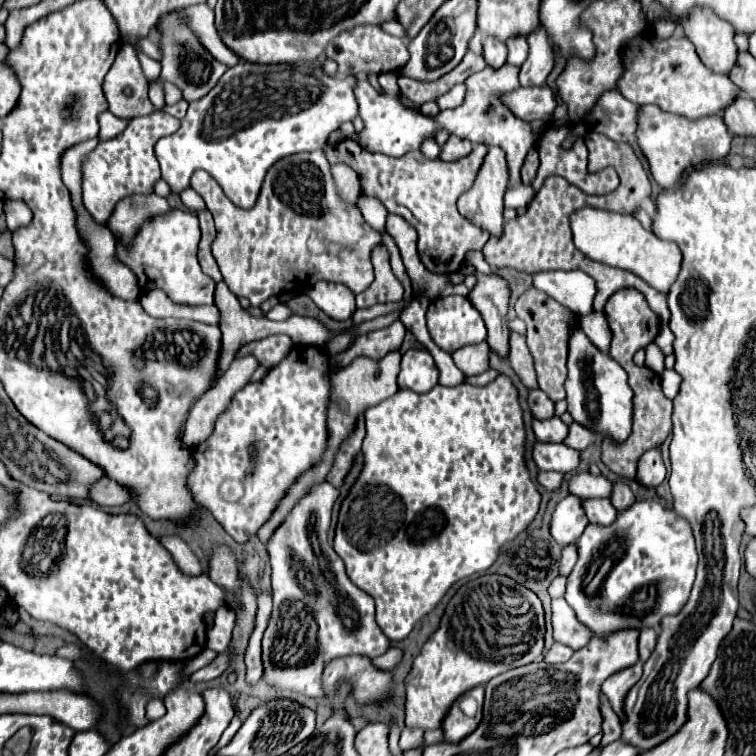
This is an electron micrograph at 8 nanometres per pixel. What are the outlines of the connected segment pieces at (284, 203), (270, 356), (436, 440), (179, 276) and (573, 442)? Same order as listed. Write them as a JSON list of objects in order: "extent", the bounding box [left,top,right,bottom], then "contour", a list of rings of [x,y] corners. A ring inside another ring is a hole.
[{"extent":[192,149,382,305],"contour":[[[324,149],[296,153],[280,159],[268,169],[262,193],[252,209],[234,209],[234,203],[226,197],[222,187],[206,173],[196,171],[192,175],[192,189],[202,195],[216,223],[216,241],[212,253],[220,265],[220,273],[234,295],[246,297],[250,305],[260,305],[272,295],[284,295],[290,291],[302,291],[320,279],[348,285],[354,293],[362,293],[374,280],[374,268],[370,257],[372,249],[382,243],[378,231],[374,231],[362,217],[360,209],[352,203],[344,203],[338,197],[334,179],[330,173],[330,161]]]},{"extent":[236,335,292,369],"contour":[[[272,335],[272,337],[266,337],[266,339],[258,339],[258,341],[250,341],[246,345],[242,345],[238,351],[236,351],[236,359],[240,357],[246,357],[246,355],[252,355],[258,359],[260,365],[264,365],[266,369],[278,365],[284,355],[288,355],[288,351],[292,349],[292,339],[288,335]]]},{"extent":[334,375,542,641],"contour":[[[500,375],[492,383],[484,387],[476,387],[470,383],[462,383],[458,387],[444,387],[436,385],[432,391],[426,395],[418,395],[412,391],[400,391],[380,405],[374,405],[366,413],[366,437],[362,443],[362,453],[364,453],[364,471],[360,473],[356,485],[350,489],[348,497],[342,503],[340,509],[340,519],[336,527],[336,537],[334,537],[334,551],[344,559],[346,563],[346,573],[352,579],[354,585],[358,585],[362,591],[374,597],[376,601],[376,621],[384,635],[390,641],[402,641],[408,637],[412,627],[422,619],[422,615],[430,613],[442,597],[448,593],[448,589],[464,579],[470,577],[478,571],[490,569],[500,553],[500,547],[512,539],[516,539],[522,531],[528,529],[528,525],[534,521],[540,509],[542,495],[538,493],[536,485],[530,479],[530,471],[524,461],[526,453],[526,427],[524,427],[524,411],[520,407],[520,395],[516,385],[512,383],[510,377]]]},{"extent":[116,209,216,305],"contour":[[[172,209],[168,213],[148,217],[138,227],[138,233],[130,245],[116,241],[116,259],[136,275],[142,293],[150,291],[154,285],[156,289],[162,289],[174,303],[212,305],[216,283],[198,265],[196,259],[198,243],[200,243],[198,215]]]},{"extent":[564,423,596,451],"contour":[[[572,423],[570,425],[570,433],[568,433],[568,439],[564,441],[568,447],[572,449],[578,449],[578,451],[584,451],[588,445],[592,445],[596,441],[596,433],[592,429],[586,429],[584,425],[578,425],[578,423]]]}]

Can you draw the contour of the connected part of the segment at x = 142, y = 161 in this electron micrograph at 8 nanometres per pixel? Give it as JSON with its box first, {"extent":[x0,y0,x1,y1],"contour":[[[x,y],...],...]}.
{"extent":[84,111,180,225],"contour":[[[154,111],[146,117],[136,117],[130,121],[124,133],[116,135],[110,141],[98,143],[98,147],[90,153],[90,161],[84,163],[84,205],[92,213],[92,217],[106,225],[112,215],[114,205],[132,195],[132,193],[152,193],[154,181],[160,179],[160,167],[154,157],[154,145],[164,135],[176,133],[180,121],[164,111]]]}

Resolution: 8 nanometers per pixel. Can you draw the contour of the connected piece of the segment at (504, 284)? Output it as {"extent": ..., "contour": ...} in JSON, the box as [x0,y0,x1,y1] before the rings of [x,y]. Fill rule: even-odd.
{"extent":[460,263,510,357],"contour":[[[464,263],[460,273],[476,277],[476,285],[470,291],[468,299],[484,317],[484,323],[488,329],[486,341],[488,341],[490,349],[494,349],[498,355],[506,357],[508,337],[510,337],[508,319],[506,319],[508,301],[510,301],[508,281],[502,275],[498,275],[496,271],[492,271],[490,275],[484,275],[484,273],[476,271],[476,267],[470,263]]]}

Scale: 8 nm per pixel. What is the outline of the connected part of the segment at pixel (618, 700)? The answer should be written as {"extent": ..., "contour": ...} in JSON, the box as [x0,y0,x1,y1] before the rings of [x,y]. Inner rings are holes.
{"extent":[602,661,642,717],"contour":[[[638,661],[636,665],[628,667],[628,669],[620,669],[614,675],[610,675],[604,683],[602,683],[602,691],[606,693],[606,697],[612,701],[612,707],[616,709],[616,713],[620,713],[622,717],[622,703],[624,703],[624,693],[628,693],[628,689],[640,679],[642,673],[642,663]]]}

